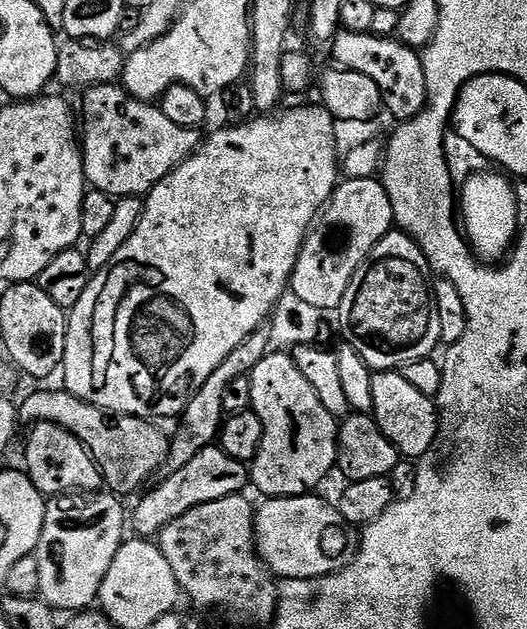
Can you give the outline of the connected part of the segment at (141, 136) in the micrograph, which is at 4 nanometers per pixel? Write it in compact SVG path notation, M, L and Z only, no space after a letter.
M116 83L113 85L93 85L90 89L82 94L83 97L83 113L81 109L81 148L83 150L83 170L87 176L87 183L90 188L100 189L105 191L116 199L120 197L143 197L150 193L151 188L157 183L161 183L161 179L165 179L170 173L175 170L175 166L180 165L182 161L187 160L201 144L201 135L199 129L186 129L177 123L173 123L173 119L169 119L169 115L165 115L165 111L158 104L150 101L142 101L128 93L123 88L122 84Z

